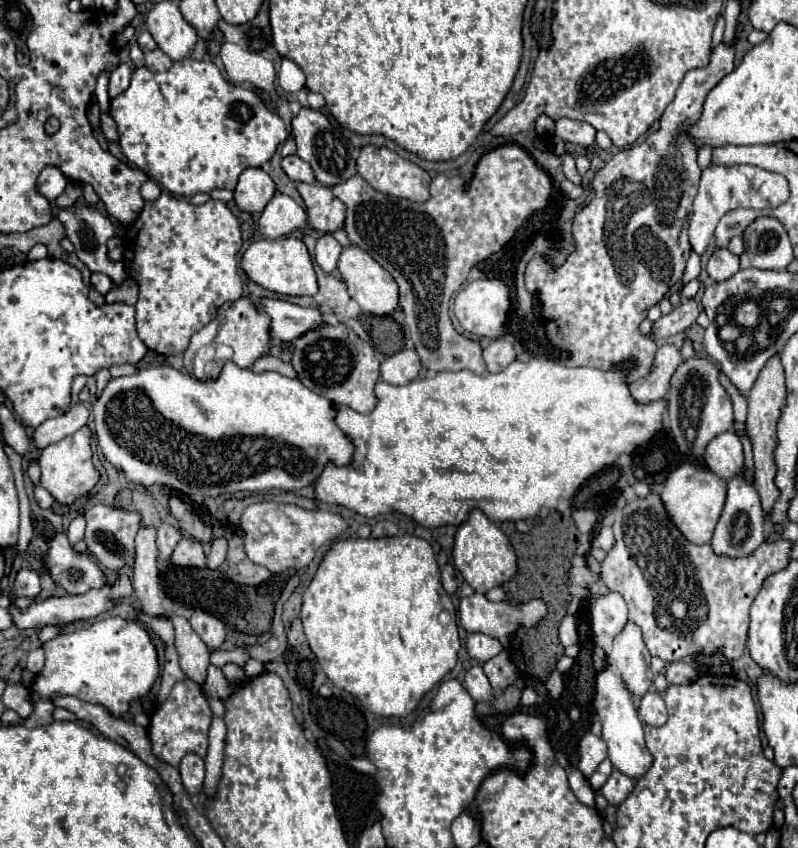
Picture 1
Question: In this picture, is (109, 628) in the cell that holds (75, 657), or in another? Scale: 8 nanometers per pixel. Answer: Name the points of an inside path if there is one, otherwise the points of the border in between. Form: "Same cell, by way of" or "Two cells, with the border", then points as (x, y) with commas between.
Same cell, by way of (91, 642)

